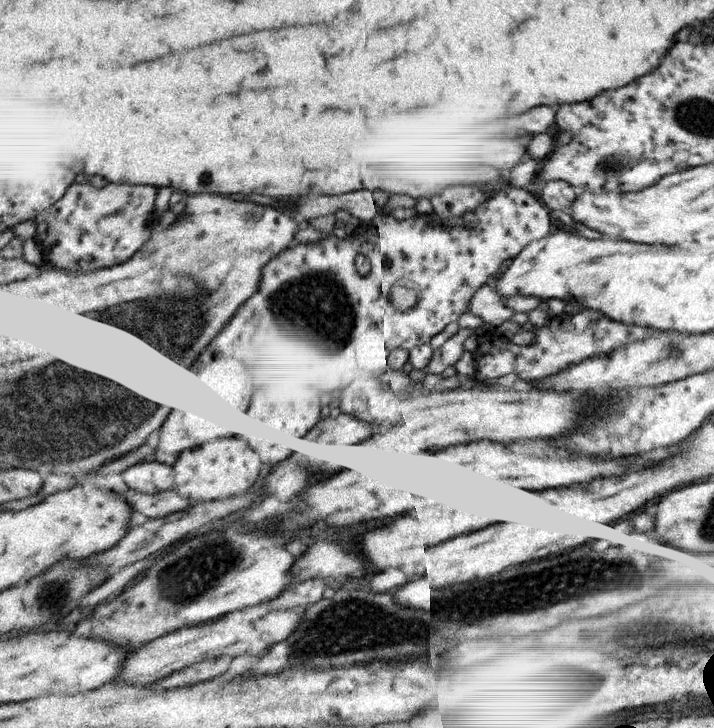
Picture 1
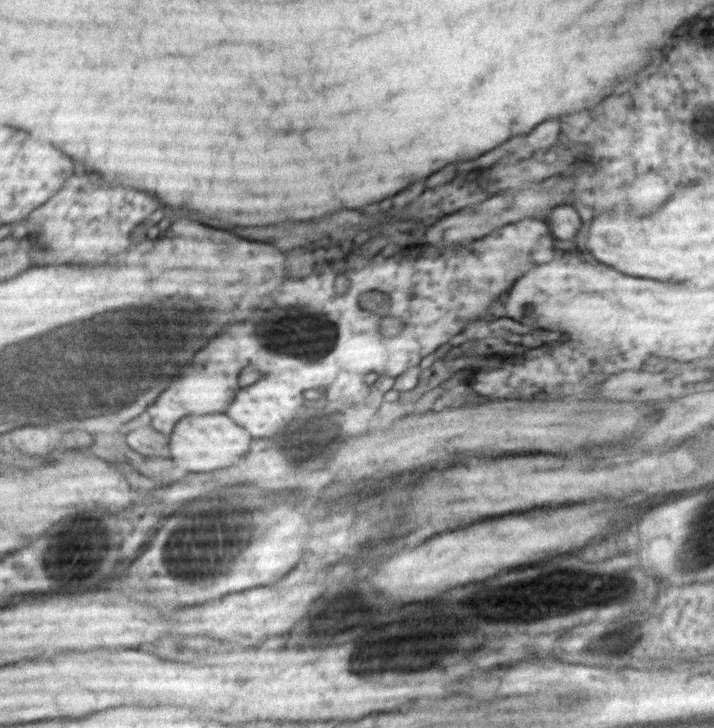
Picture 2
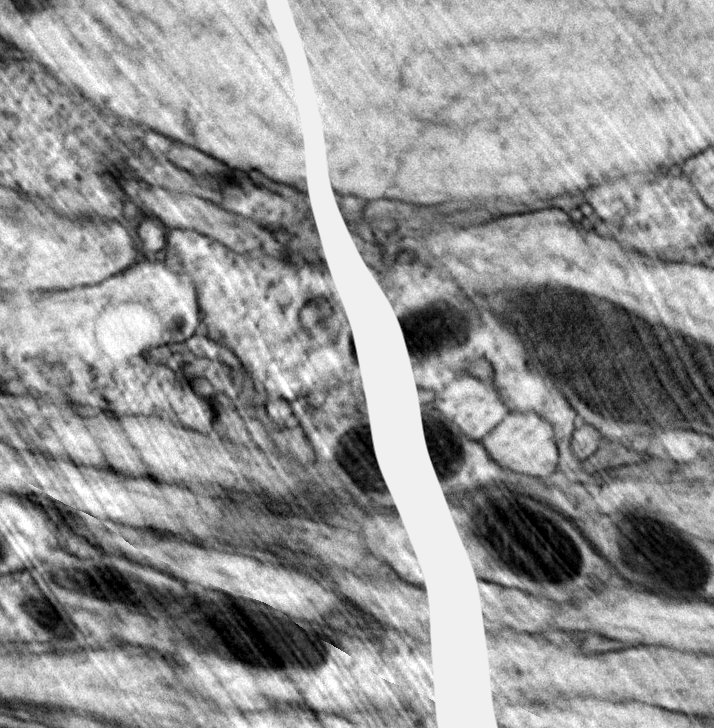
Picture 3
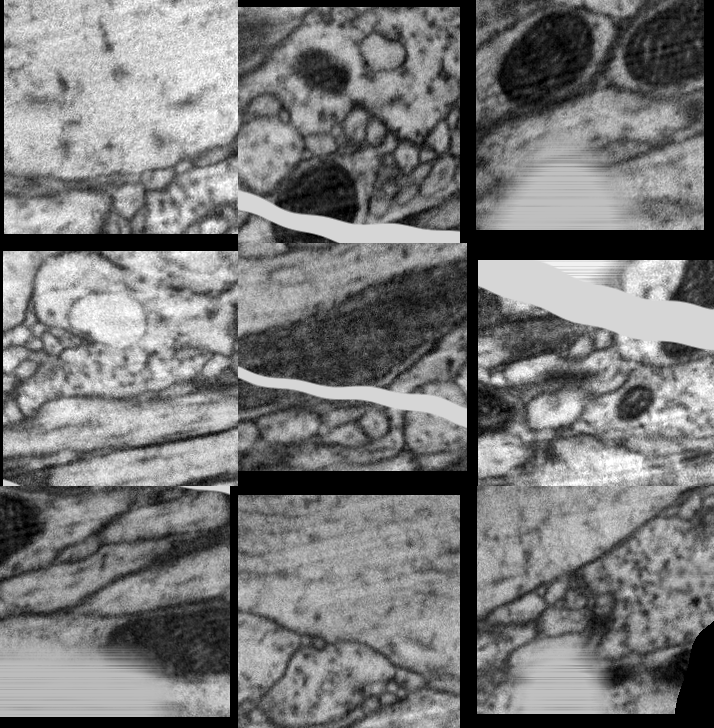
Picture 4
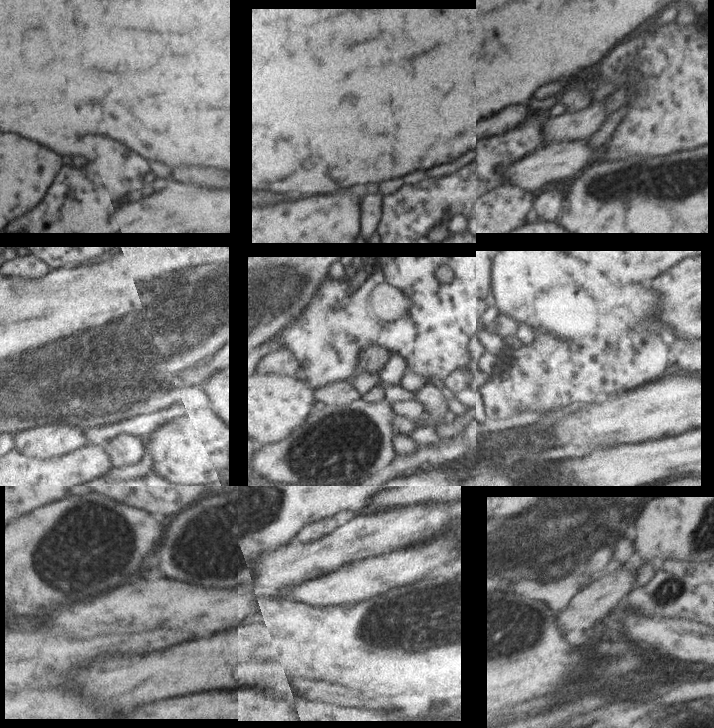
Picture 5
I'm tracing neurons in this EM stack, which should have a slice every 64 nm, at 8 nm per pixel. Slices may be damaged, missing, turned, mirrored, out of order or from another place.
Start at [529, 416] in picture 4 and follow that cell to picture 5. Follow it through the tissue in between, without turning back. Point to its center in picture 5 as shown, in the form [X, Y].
[589, 606]

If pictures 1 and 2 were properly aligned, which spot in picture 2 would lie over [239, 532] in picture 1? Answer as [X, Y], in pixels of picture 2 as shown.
[235, 510]

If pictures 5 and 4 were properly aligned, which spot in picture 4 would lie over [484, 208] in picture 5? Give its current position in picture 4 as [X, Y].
[505, 695]

